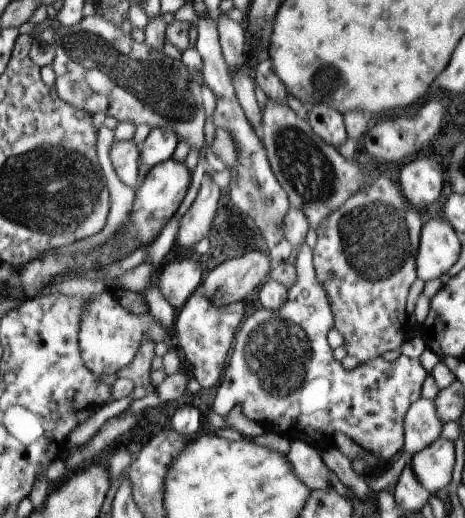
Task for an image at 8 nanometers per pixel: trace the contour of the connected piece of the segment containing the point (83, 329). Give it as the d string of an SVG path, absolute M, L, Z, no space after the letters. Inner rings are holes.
M94 297L85 303L83 313L79 315L79 333L77 333L79 354L83 365L91 373L99 375L112 375L121 367L131 363L139 349L139 345L147 339L149 343L165 341L165 327L155 323L150 311L145 314L135 315L127 313L120 307L117 299L109 297Z

